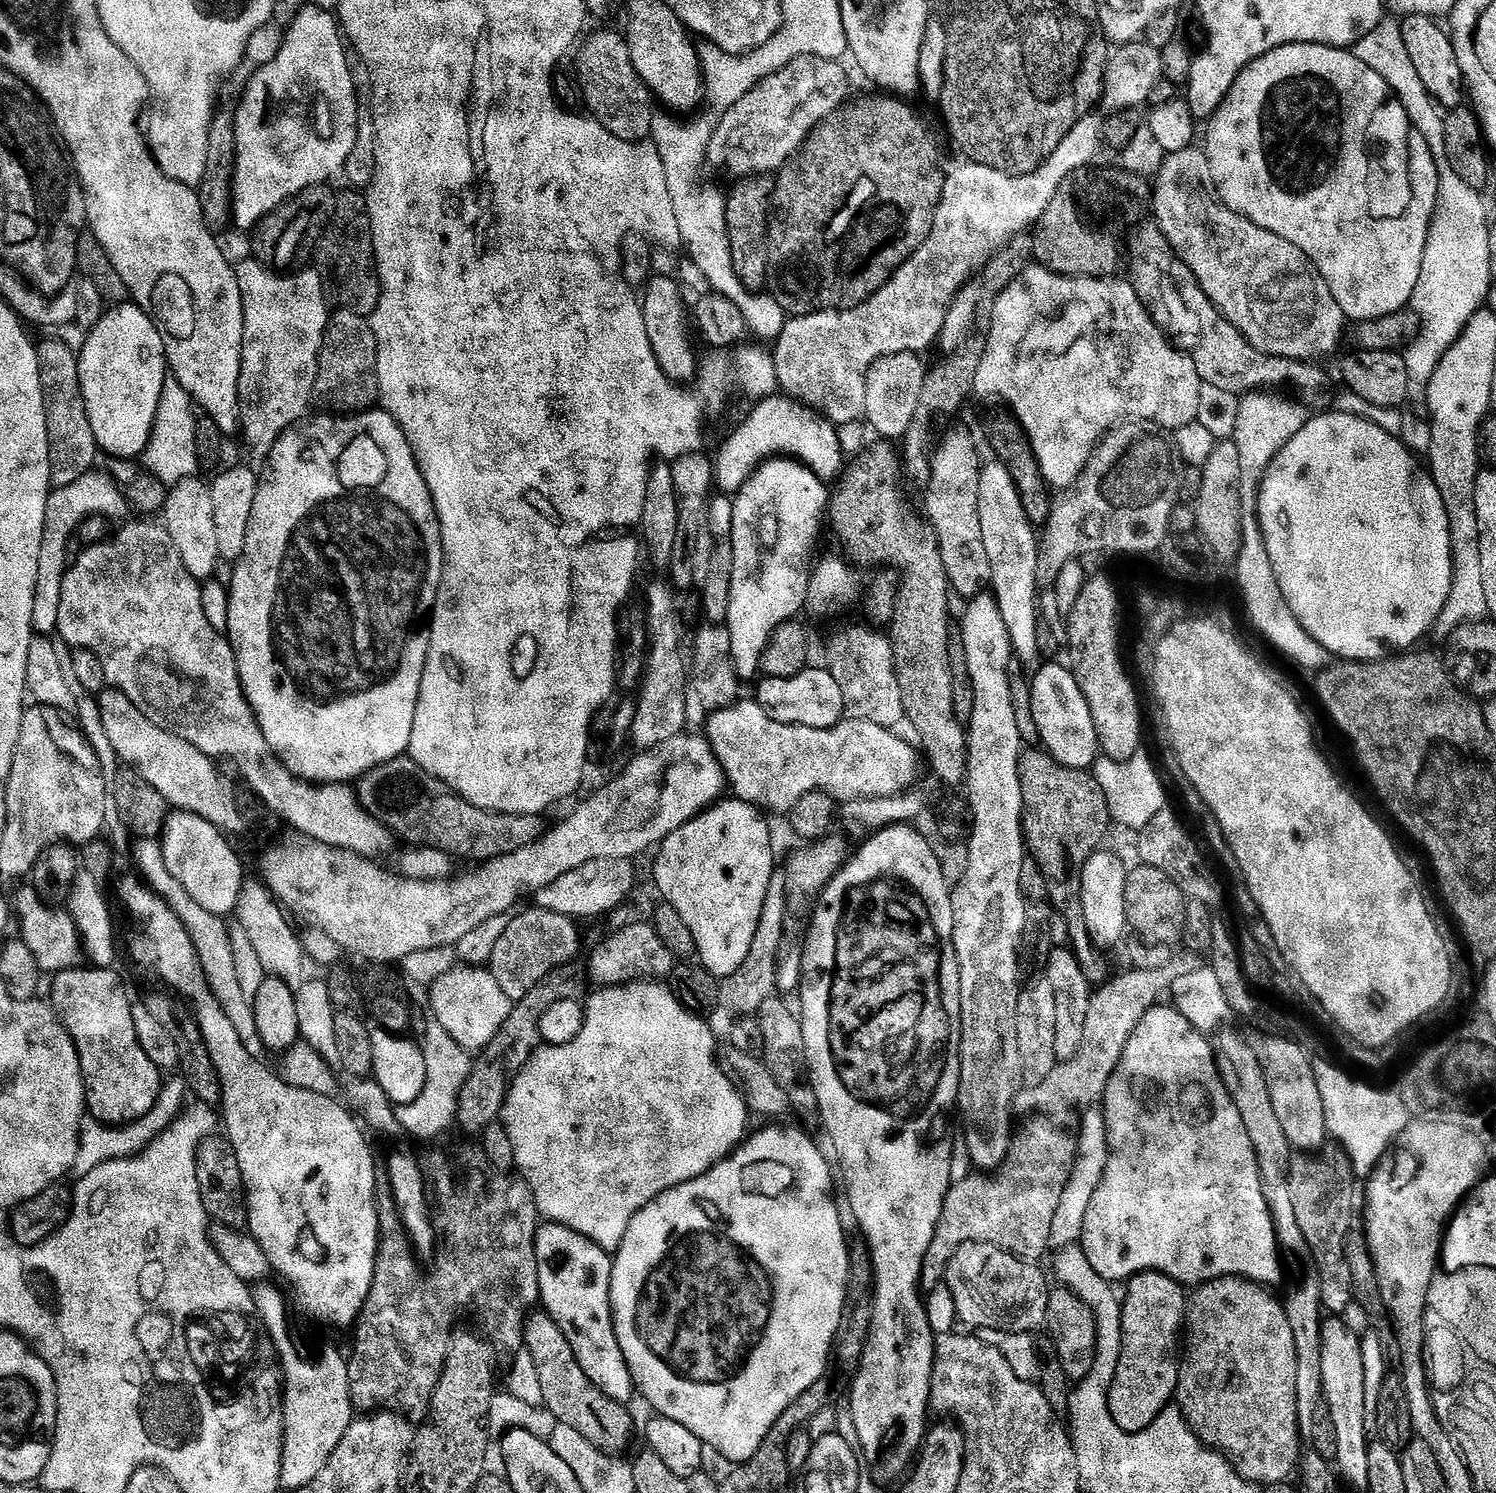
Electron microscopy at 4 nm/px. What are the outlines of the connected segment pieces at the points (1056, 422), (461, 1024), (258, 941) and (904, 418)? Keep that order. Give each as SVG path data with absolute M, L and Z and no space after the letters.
M1029 266L1016 280L1010 282L1002 290L1001 296L996 300L991 319L987 323L988 341L985 354L982 355L982 364L978 366L975 397L982 400L1001 400L1002 403L1012 407L1011 415L1024 428L1024 433L1028 436L1028 444L1032 447L1033 455L1036 456L1040 474L1049 489L1063 490L1071 487L1072 483L1079 478L1080 472L1086 467L1093 448L1107 432L1121 422L1148 421L1167 430L1177 430L1186 426L1187 423L1196 422L1198 390L1202 383L1198 370L1194 370L1194 362L1190 362L1188 356L1177 350L1171 340L1165 336L1163 330L1153 322L1151 314L1146 310L1146 306L1142 306L1138 294L1127 279L1074 278L1073 276L1060 276L1048 268Z
M480 966L459 967L442 975L433 984L431 1013L460 1047L470 1054L478 1054L494 1040L502 1023L509 1017L513 1003L502 992L489 969Z
M248 878L240 885L234 920L240 923L239 931L249 938L249 947L258 952L258 959L267 975L286 982L286 986L295 990L310 979L308 971L313 971L314 968L312 959L306 954L303 939L292 929L293 921L286 915L276 897L269 892L268 885L256 880Z
M903 352L876 360L866 376L866 396L864 398L864 416L872 423L877 437L888 442L899 441L907 432L914 418L921 397L926 365L917 353Z

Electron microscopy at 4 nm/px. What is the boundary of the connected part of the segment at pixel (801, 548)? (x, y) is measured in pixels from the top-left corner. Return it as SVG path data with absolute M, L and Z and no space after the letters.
M789 458L764 460L734 496L730 535L733 576L730 582L726 627L730 632L733 666L741 681L757 679L760 672L760 658L776 627L801 615L810 569L814 564L812 551L815 550L816 539L820 536L820 520L822 524L829 499L830 492L825 483L799 460Z

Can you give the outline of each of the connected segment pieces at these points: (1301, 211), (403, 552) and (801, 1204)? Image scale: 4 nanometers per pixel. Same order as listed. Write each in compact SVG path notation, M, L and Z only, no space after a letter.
M1287 44L1270 50L1266 55L1259 56L1252 64L1246 65L1234 82L1234 86L1226 94L1226 98L1220 103L1219 110L1206 124L1208 127L1206 172L1220 203L1234 210L1241 218L1254 222L1286 238L1286 242L1298 246L1298 249L1302 250L1321 272L1342 314L1352 322L1382 318L1386 314L1402 312L1409 307L1414 286L1418 284L1428 227L1436 209L1436 194L1440 181L1436 170L1436 156L1429 150L1426 138L1421 132L1410 131L1410 124L1407 124L1408 116L1400 105L1403 103L1392 102L1396 104L1388 108L1389 114L1392 115L1392 128L1388 124L1380 124L1380 111L1387 106L1388 100L1390 101L1390 93L1386 78L1381 78L1375 70L1370 70L1366 62L1358 62L1355 51L1347 48L1331 48L1325 44Z
M368 411L349 415L347 418L320 414L324 416L310 421L309 424L293 426L276 439L270 449L272 457L268 460L268 477L259 481L256 490L244 553L235 561L232 589L226 599L226 636L230 641L232 654L236 657L240 685L260 727L262 738L291 776L310 784L356 782L380 764L408 752L428 653L428 633L424 629L426 616L425 613L424 616L420 613L420 591L424 584L429 584L429 589L432 590L439 586L440 575L444 570L444 547L440 544L440 524L436 520L436 507L432 505L432 495L415 466L412 449L408 447L404 433L383 411Z
M764 1128L761 1132L754 1132L731 1156L724 1157L706 1174L666 1190L634 1214L620 1247L614 1253L610 1282L612 1329L616 1332L620 1353L628 1363L628 1373L636 1383L637 1393L648 1399L653 1413L686 1426L686 1430L690 1430L690 1434L697 1436L705 1446L718 1450L718 1454L726 1454L733 1465L745 1464L754 1458L756 1451L763 1446L766 1434L770 1434L770 1426L782 1418L794 1398L810 1390L810 1386L824 1376L834 1334L838 1330L838 1318L842 1318L850 1263L850 1240L844 1237L846 1225L836 1209L832 1188L833 1165L831 1168L819 1146L812 1144L811 1138L796 1128Z

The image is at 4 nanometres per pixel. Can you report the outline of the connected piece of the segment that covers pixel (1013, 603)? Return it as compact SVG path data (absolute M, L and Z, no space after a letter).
M999 462L985 463L980 469L980 501L978 502L978 518L982 522L982 546L986 546L988 559L988 575L990 577L991 595L996 597L996 605L1008 631L1008 640L1012 643L1013 653L1024 660L1032 660L1040 648L1040 636L1036 633L1036 587L1038 581L1035 574L1037 535L1033 525L1029 524L1024 514L1014 482L1008 471Z

